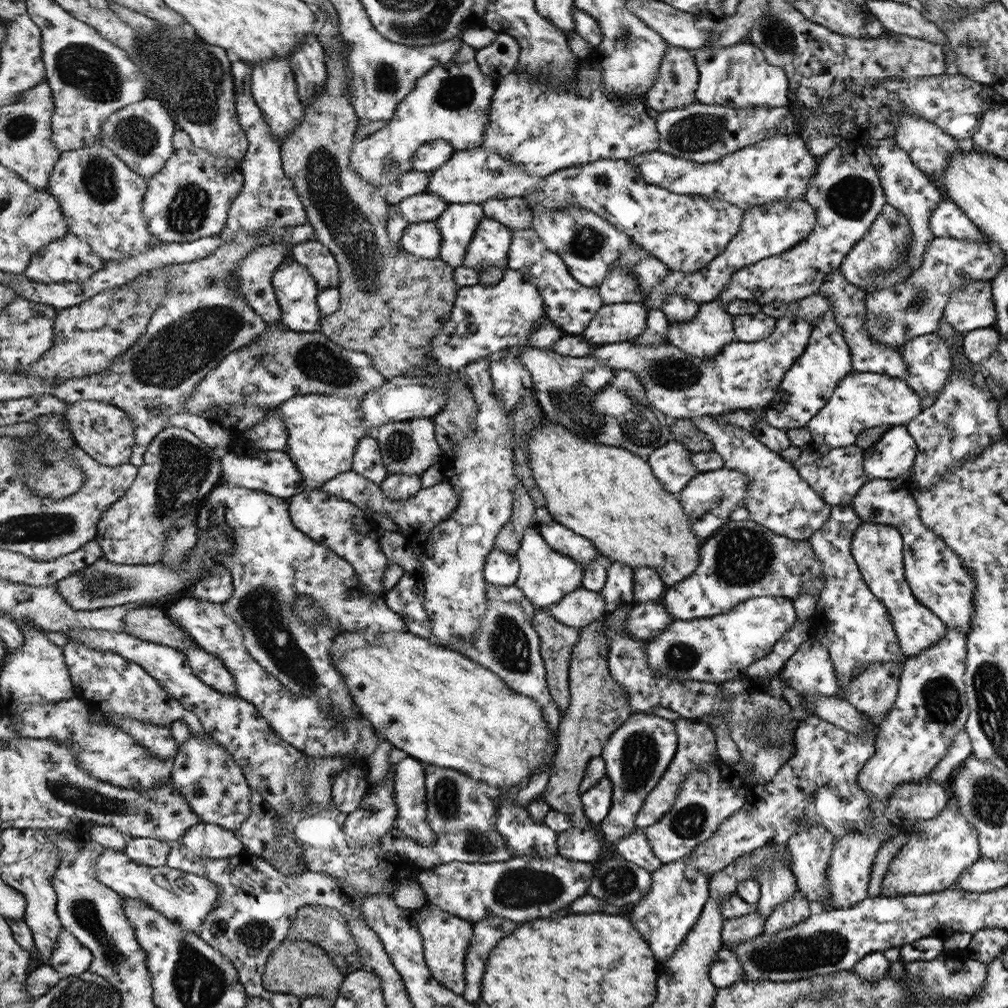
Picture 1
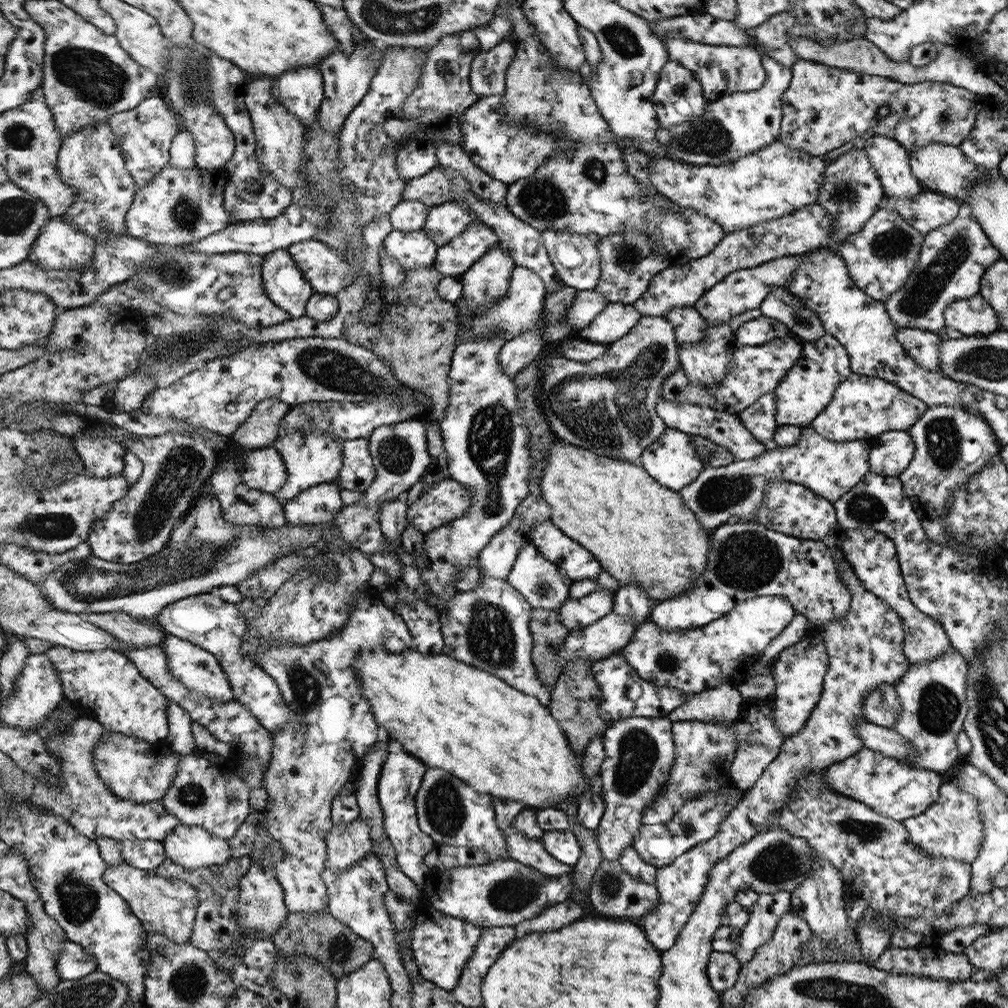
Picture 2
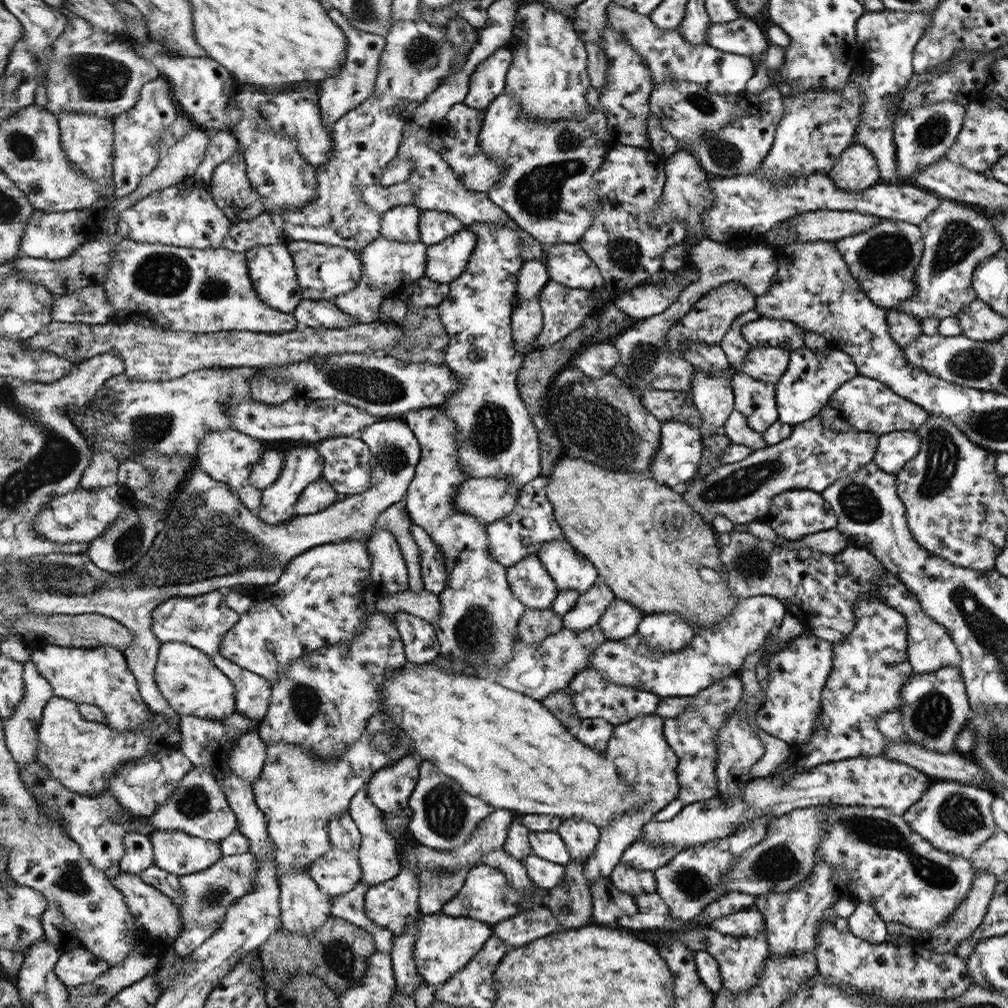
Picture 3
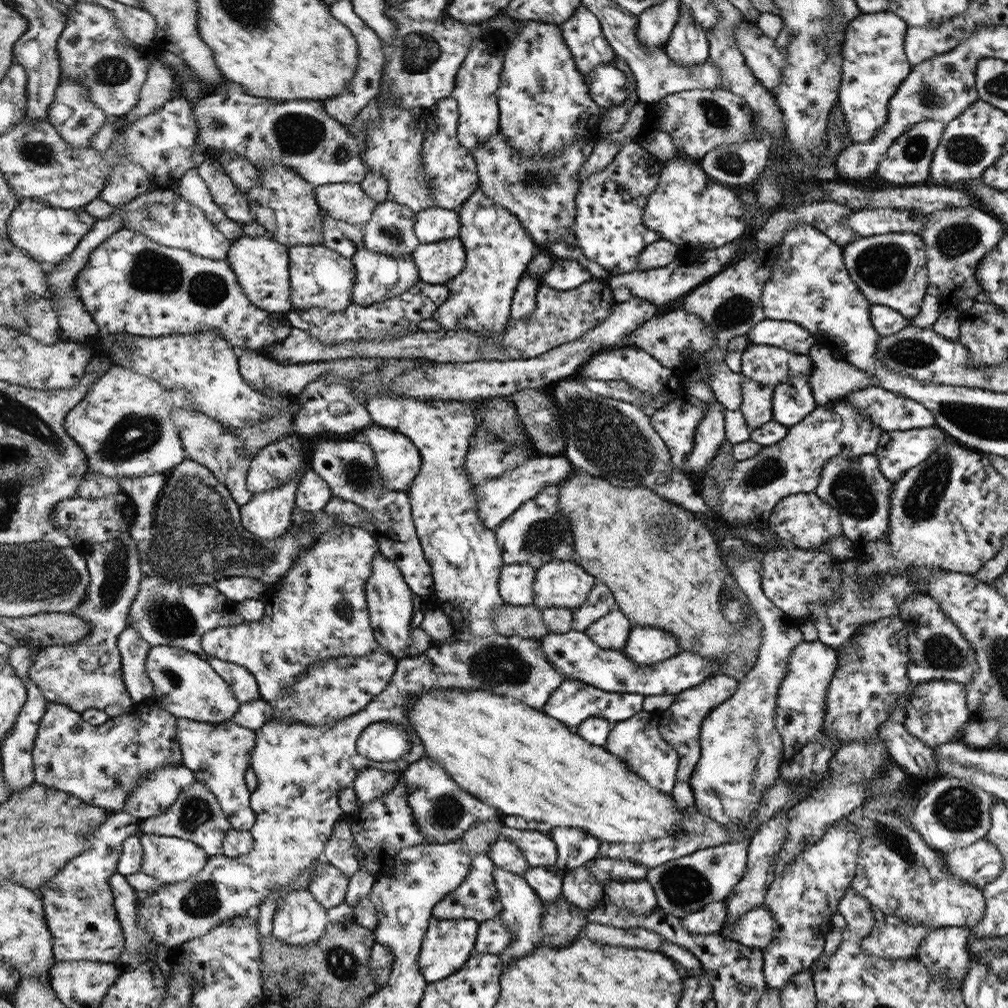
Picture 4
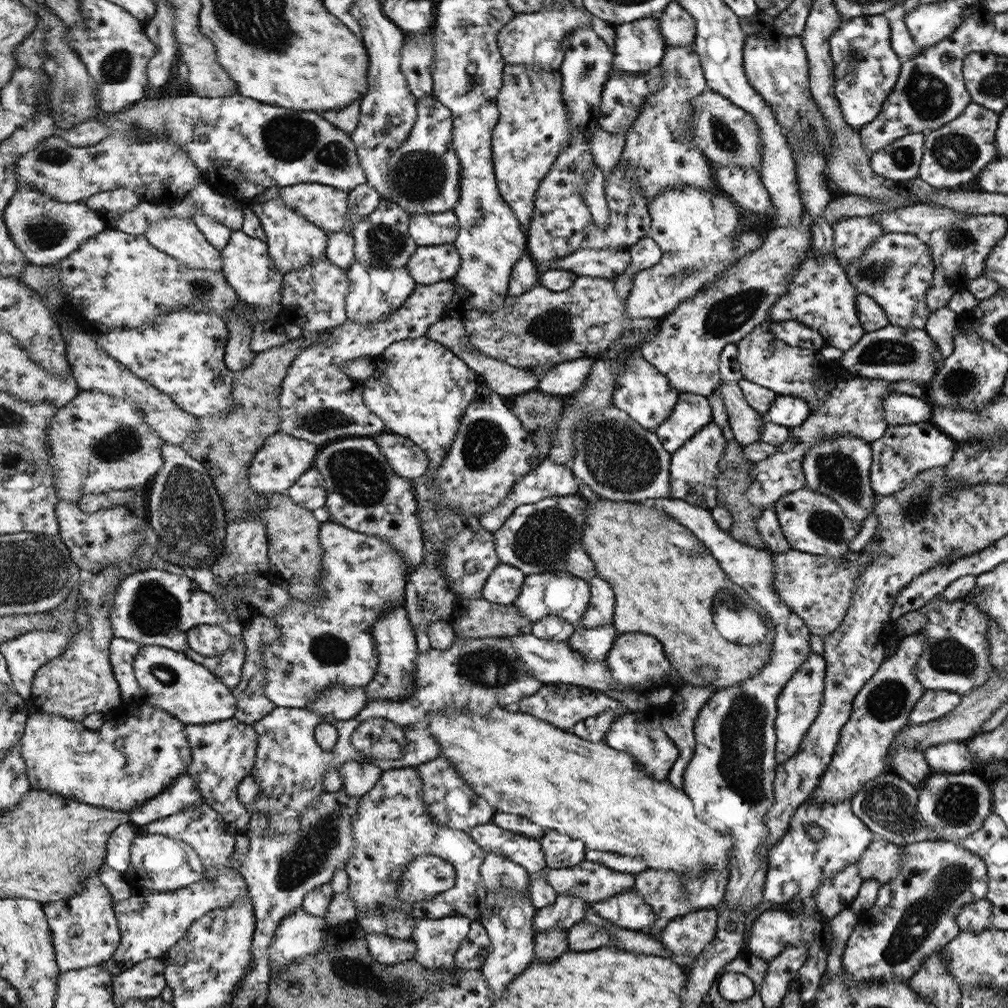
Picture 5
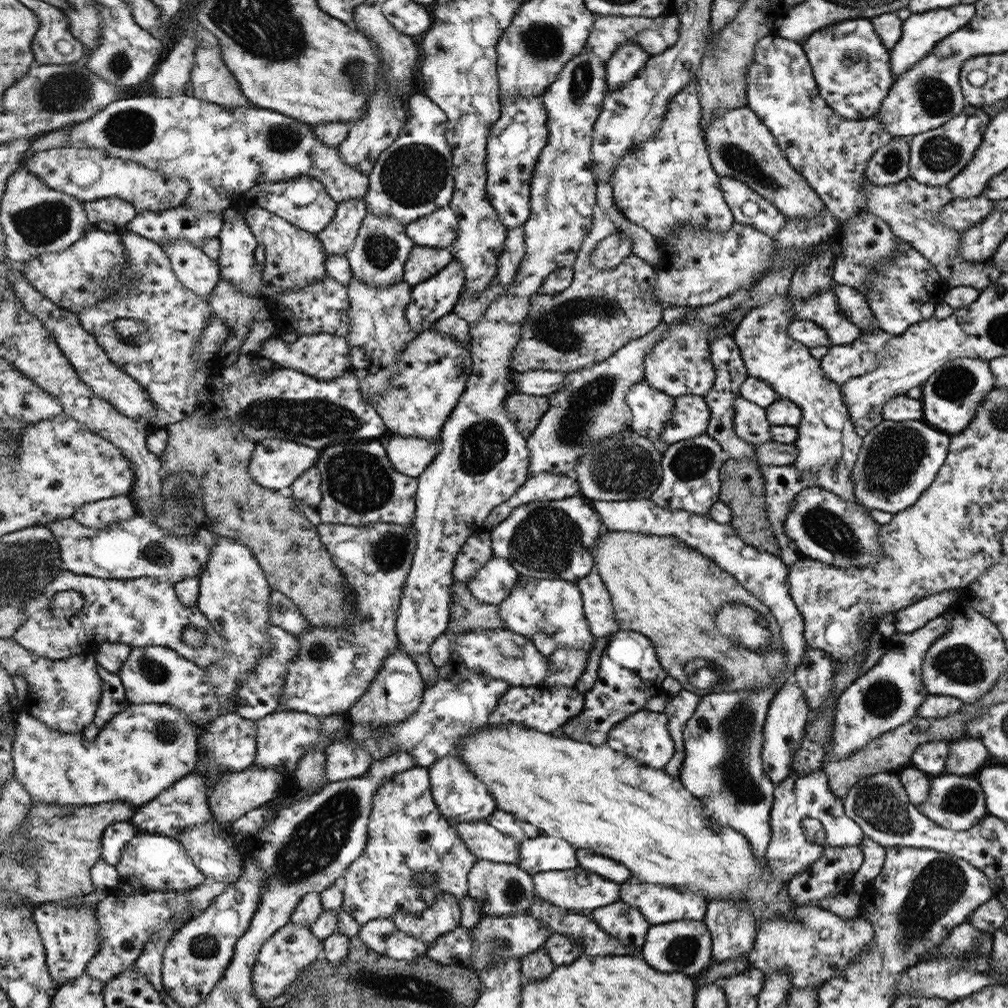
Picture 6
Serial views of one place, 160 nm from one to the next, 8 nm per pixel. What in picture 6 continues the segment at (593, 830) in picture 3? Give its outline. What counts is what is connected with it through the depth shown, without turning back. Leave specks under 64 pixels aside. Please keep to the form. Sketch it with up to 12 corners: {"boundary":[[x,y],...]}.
{"boundary":[[544,834],[523,840],[518,866],[531,875],[580,865],[572,843]]}

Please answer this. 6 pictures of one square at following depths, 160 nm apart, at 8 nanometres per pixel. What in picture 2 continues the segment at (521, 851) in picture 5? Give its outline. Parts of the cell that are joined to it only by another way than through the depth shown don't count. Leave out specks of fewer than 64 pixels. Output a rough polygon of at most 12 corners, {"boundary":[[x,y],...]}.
{"boundary":[[570,829],[545,831],[545,849],[573,867],[581,857],[580,840]]}

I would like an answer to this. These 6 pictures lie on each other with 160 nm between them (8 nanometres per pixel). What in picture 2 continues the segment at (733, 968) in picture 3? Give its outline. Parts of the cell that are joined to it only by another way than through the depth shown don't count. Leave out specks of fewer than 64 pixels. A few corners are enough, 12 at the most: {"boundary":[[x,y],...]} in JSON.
{"boundary":[[791,892],[762,893],[732,954],[743,965],[772,938]]}

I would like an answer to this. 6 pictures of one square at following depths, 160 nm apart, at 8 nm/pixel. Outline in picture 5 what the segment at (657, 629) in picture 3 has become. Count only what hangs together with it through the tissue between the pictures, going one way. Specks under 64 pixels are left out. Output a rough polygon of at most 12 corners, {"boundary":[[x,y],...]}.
{"boundary":[[618,634],[606,663],[615,688],[658,686],[670,672],[654,635]]}

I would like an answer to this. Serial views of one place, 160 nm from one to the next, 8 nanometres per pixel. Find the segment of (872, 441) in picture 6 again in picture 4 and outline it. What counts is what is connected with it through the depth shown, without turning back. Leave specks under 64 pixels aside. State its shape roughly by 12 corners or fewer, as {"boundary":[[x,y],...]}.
{"boundary":[[940,427],[884,432],[873,452],[894,483],[947,440]]}

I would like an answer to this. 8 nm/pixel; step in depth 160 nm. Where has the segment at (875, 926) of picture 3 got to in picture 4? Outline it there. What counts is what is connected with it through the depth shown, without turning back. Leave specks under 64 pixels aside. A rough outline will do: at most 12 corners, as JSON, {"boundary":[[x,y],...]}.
{"boundary":[[851,886],[837,911],[846,919],[848,938],[862,940],[876,921],[871,902]]}

